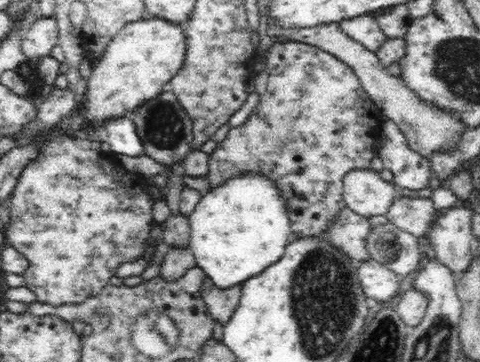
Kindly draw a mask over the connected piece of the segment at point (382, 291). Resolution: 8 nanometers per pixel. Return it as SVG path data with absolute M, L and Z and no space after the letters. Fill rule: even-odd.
M374 259L358 264L358 283L366 297L382 303L392 301L400 285L397 275Z

